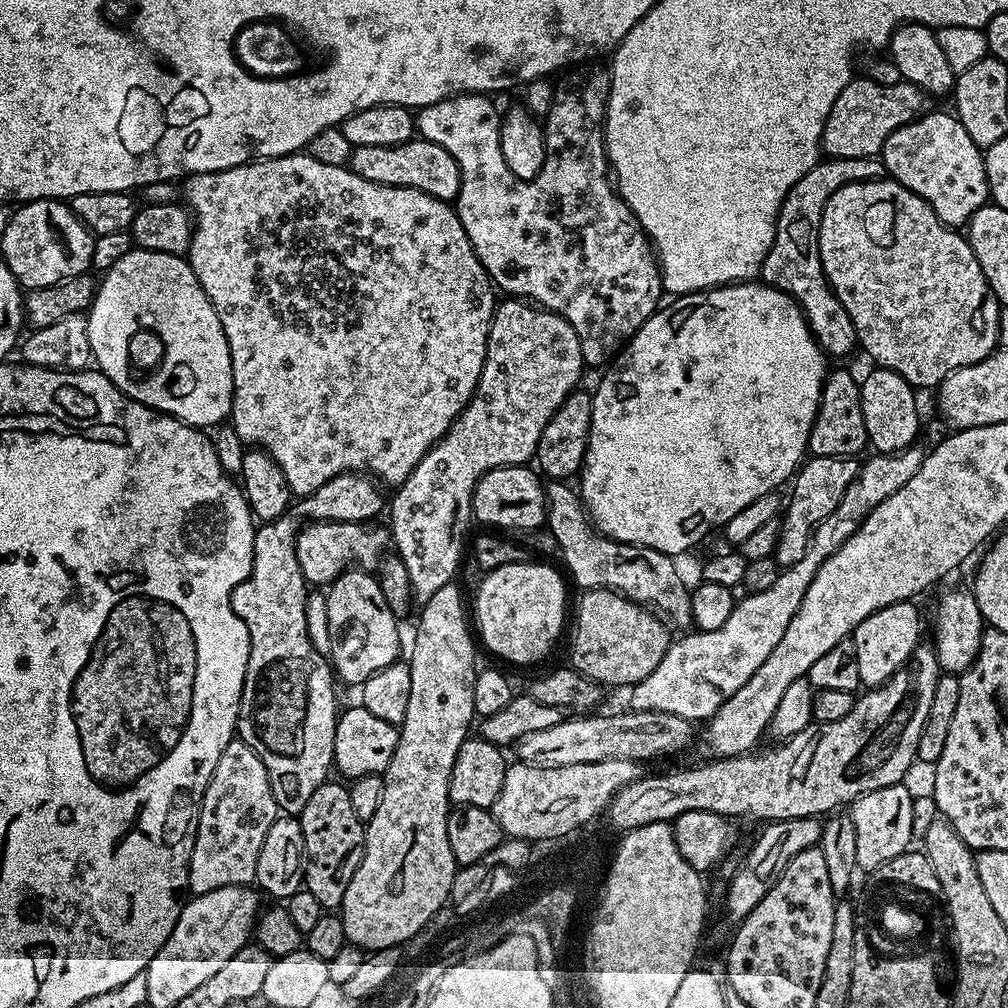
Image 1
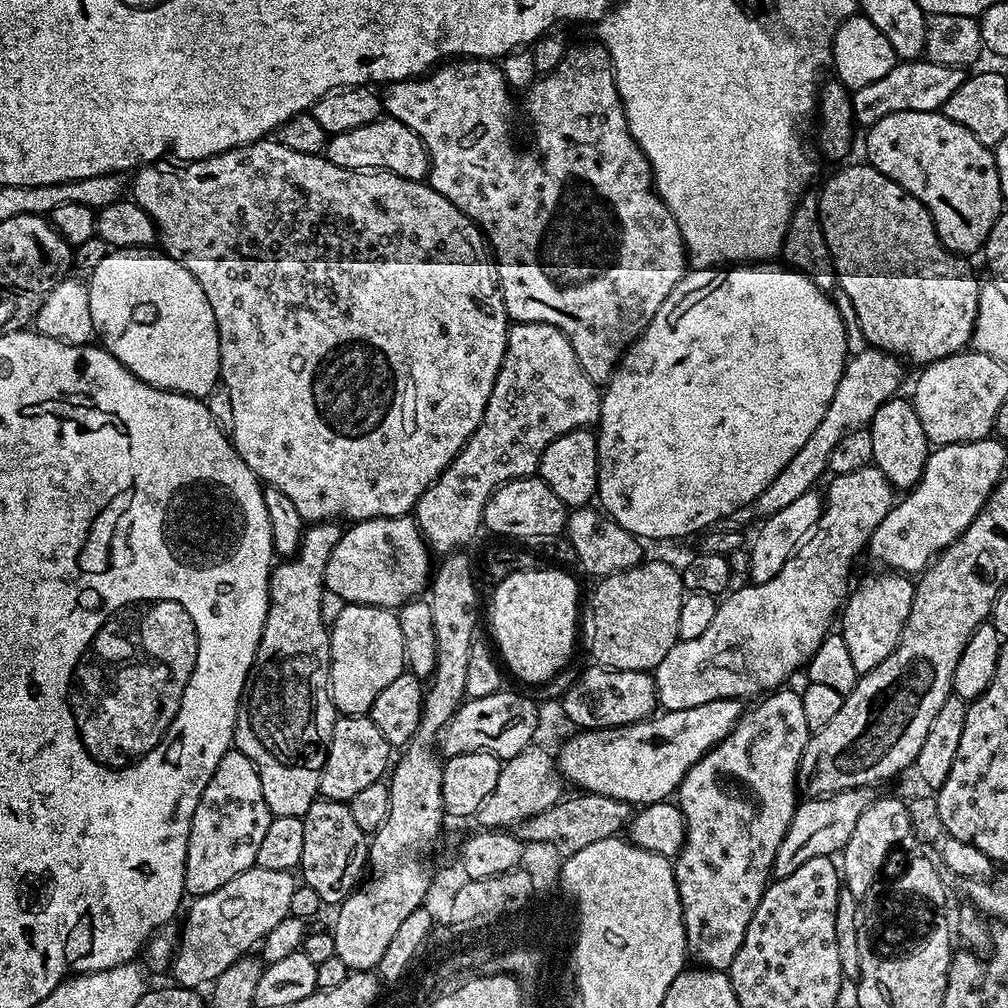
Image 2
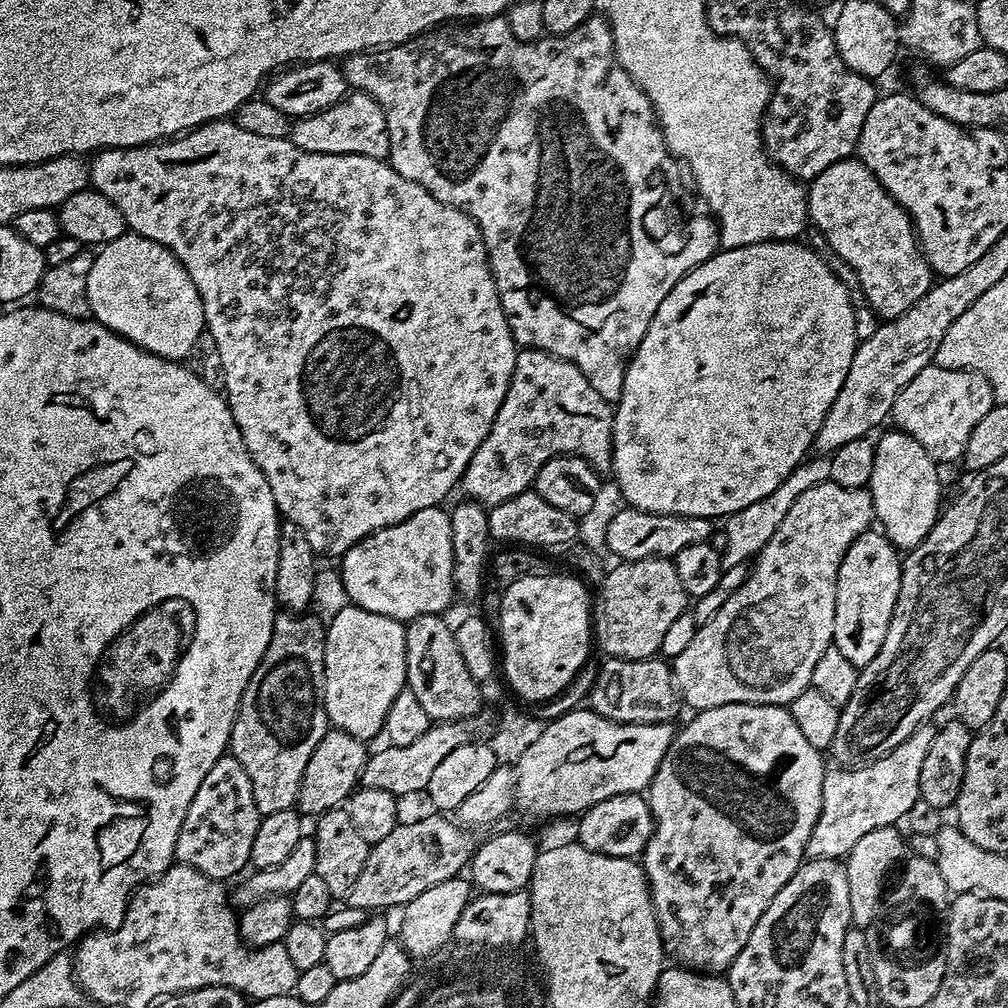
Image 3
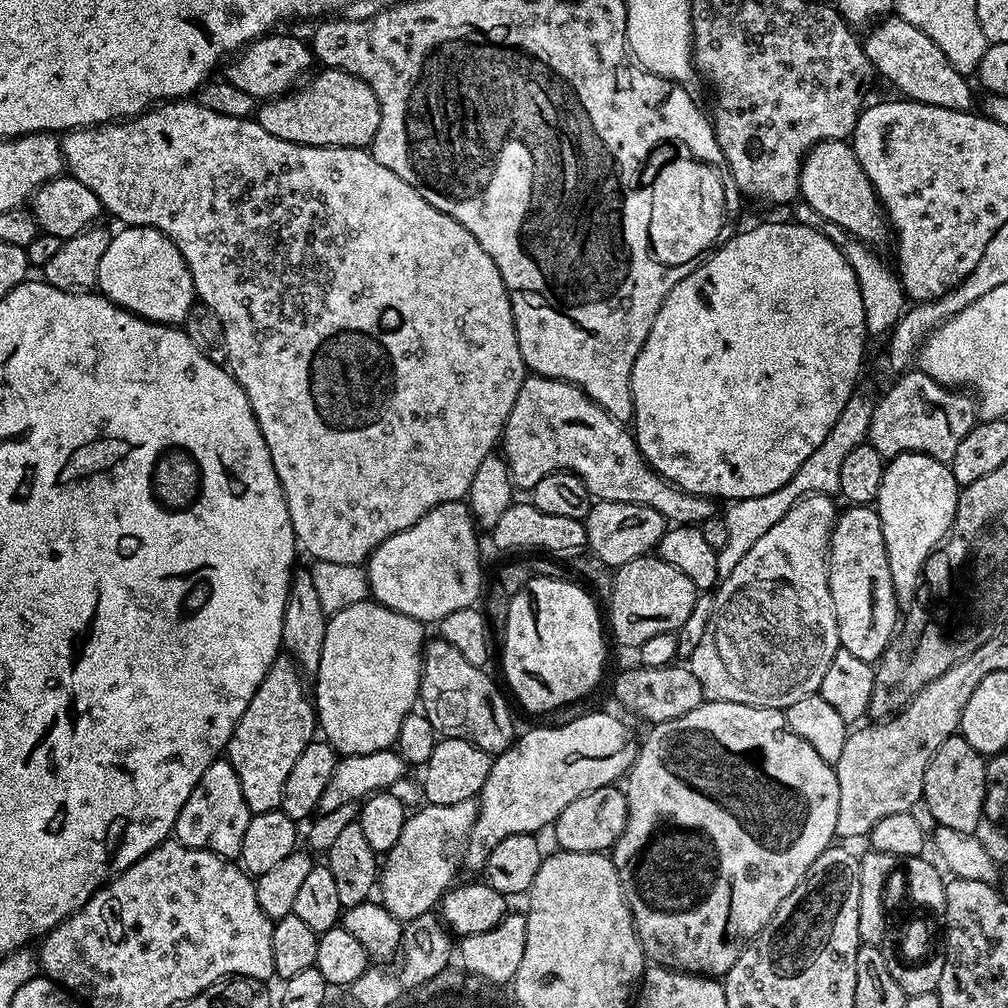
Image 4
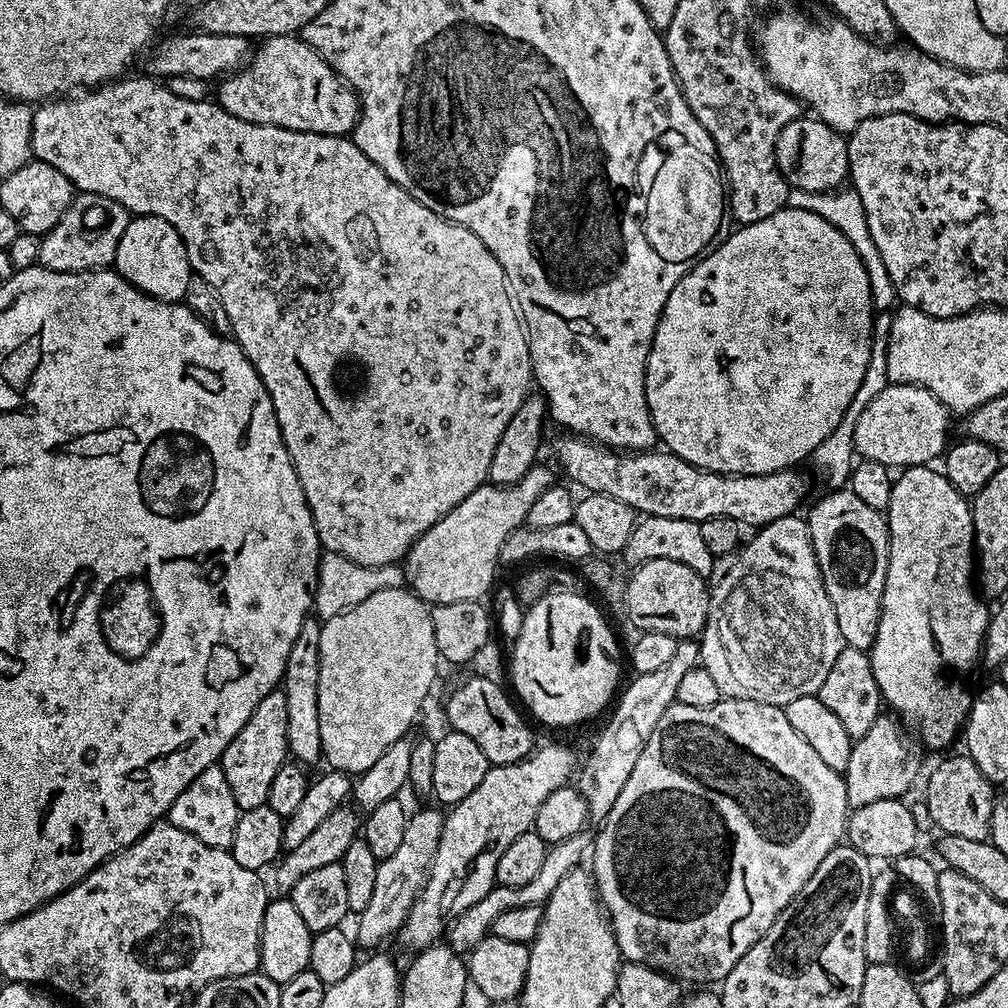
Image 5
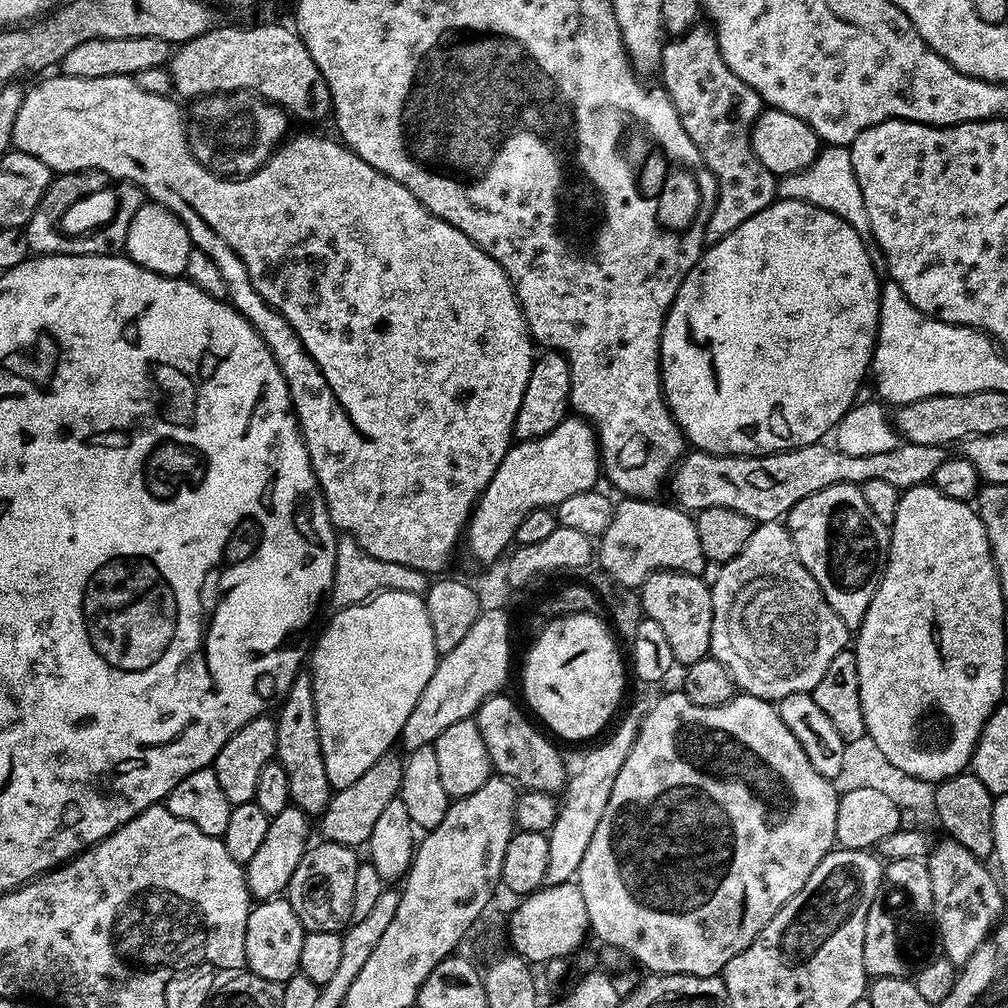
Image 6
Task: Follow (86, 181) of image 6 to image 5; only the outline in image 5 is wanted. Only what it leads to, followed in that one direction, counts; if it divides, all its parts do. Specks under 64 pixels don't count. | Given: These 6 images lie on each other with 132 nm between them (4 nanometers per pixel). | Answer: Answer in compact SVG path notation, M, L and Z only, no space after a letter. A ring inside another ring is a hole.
M80 192L73 199L72 207L68 208L66 214L56 223L53 231L41 237L41 252L38 258L41 267L55 272L84 272L97 271L115 263L118 242L132 219L131 213L128 209L115 205L112 199L99 199L100 205L108 214L107 225L100 229L88 229L83 224L83 214L93 203L94 198L89 192Z

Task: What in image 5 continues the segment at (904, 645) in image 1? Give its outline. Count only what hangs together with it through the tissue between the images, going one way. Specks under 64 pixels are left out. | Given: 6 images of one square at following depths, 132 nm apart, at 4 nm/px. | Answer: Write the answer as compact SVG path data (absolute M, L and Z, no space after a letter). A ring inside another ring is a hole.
M828 490L825 496L809 510L806 515L808 540L816 555L820 573L826 586L826 594L830 594L830 602L834 606L834 614L838 618L838 630L842 634L845 645L863 652L871 649L880 617L880 603L886 582L888 569L888 525L885 517L875 512L858 494L851 490Z

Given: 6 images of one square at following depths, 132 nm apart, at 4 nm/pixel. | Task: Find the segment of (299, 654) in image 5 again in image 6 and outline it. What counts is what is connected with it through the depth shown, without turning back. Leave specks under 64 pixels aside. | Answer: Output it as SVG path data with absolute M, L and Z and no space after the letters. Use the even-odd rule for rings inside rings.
M307 671L296 673L288 695L279 705L276 721L276 754L275 759L286 770L286 782L292 804L299 808L308 818L319 818L328 809L332 801L334 789L326 778L326 766L320 749L318 738L318 722L314 706L314 690L312 677Z

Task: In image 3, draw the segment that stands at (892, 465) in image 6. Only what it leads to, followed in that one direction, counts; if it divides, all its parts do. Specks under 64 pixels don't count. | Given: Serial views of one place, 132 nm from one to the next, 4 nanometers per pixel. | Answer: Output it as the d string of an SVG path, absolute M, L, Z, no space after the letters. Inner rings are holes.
M520 348L498 418L482 446L474 450L459 491L485 506L501 504L529 491L538 470L555 456L580 456L597 472L607 473L612 466L613 415L613 405L586 382L586 374L578 366L537 348Z

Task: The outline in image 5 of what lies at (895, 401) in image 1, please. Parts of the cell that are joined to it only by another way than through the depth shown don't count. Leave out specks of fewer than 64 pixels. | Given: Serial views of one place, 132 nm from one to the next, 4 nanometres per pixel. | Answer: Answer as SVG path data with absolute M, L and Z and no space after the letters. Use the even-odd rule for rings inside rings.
M932 466L918 468L905 468L895 477L890 502L886 509L886 523L888 525L888 569L886 570L886 582L884 593L880 603L880 617L878 618L878 630L870 649L872 669L874 670L874 682L878 682L880 699L885 705L893 708L891 711L898 717L899 723L905 729L908 728L928 748L944 748L952 739L961 735L964 722L968 719L968 710L972 707L973 693L968 693L964 685L964 675L975 666L976 660L981 659L984 647L984 635L990 615L989 605L984 605L981 593L974 583L974 537L972 535L972 510L969 501L961 496L960 491L954 487L944 476L943 471Z

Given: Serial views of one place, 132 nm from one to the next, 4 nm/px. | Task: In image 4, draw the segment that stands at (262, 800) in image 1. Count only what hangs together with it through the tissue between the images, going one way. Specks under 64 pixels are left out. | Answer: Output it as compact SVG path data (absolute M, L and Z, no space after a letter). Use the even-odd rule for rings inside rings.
M218 758L208 767L206 774L198 778L198 786L190 790L190 798L186 798L186 806L182 806L176 819L174 836L187 848L236 858L242 850L242 838L246 835L246 826L252 821L253 815L246 806L246 798L242 798L242 782L238 782L234 766L227 758Z

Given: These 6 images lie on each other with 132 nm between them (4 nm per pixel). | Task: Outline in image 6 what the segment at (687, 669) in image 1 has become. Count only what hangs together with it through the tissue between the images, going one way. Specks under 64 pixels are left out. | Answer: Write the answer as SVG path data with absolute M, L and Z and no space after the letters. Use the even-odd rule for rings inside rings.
M780 522L757 523L741 552L722 565L718 582L712 587L711 659L726 666L741 693L760 700L779 702L786 694L812 693L814 686L822 682L826 666L849 647L850 630L828 605L818 582L797 560L787 527Z

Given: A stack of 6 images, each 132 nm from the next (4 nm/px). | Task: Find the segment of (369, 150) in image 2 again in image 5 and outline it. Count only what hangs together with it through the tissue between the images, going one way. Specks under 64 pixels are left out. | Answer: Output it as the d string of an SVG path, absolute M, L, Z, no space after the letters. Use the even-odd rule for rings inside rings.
M299 35L270 36L244 67L219 81L218 103L234 118L310 134L348 136L360 116L360 99Z

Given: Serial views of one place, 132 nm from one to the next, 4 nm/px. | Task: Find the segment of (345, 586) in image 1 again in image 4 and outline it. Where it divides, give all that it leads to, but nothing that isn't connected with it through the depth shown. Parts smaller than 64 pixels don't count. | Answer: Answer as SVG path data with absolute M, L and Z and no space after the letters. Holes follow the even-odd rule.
M365 599L330 616L322 662L314 677L314 707L319 731L340 756L387 752L398 738L398 730L409 712L417 707L420 695L420 665L424 654L425 625L401 612Z

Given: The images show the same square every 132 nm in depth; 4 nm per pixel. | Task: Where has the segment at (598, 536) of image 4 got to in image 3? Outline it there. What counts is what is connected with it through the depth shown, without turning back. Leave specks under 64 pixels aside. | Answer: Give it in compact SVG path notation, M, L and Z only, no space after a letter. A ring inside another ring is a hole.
M621 507L621 512L616 512L608 520L604 528L604 544L617 557L617 561L645 560L648 556L663 556L675 558L686 546L709 543L714 524L707 516L667 516L666 514L654 514L637 508Z

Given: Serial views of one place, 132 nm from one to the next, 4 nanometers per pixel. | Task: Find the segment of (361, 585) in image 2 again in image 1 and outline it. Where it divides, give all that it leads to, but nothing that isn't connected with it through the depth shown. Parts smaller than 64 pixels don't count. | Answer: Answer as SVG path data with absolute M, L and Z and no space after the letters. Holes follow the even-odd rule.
M342 520L305 523L296 539L296 553L298 566L302 566L302 574L309 585L327 586L353 566L360 570L375 569L390 548L389 529L378 525L376 522L349 524Z

